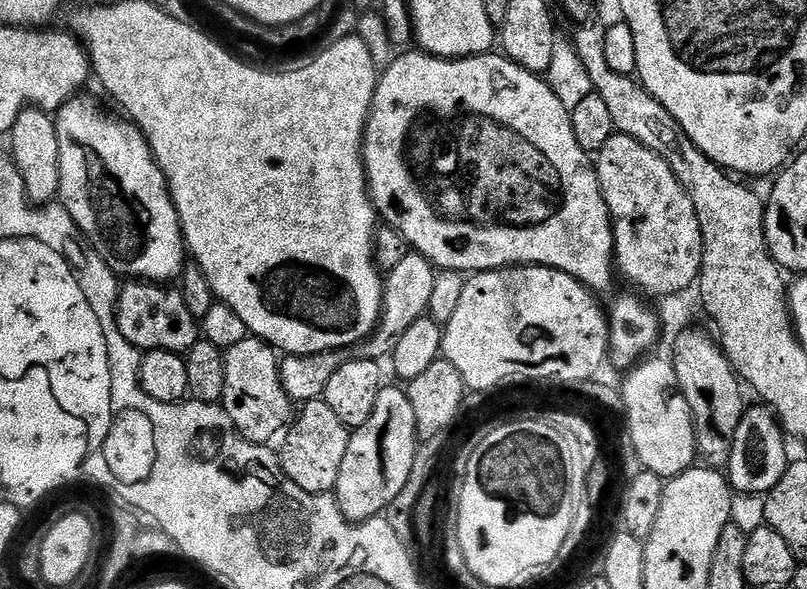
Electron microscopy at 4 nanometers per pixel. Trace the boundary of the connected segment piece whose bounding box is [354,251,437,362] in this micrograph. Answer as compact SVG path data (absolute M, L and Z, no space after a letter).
M409 251L394 266L394 270L386 273L384 280L384 309L380 311L380 323L376 325L376 331L363 344L355 345L354 352L357 357L365 360L383 361L395 348L398 338L414 326L414 322L425 319L430 306L430 293L434 290L434 278L437 269L425 256L419 256L417 252Z

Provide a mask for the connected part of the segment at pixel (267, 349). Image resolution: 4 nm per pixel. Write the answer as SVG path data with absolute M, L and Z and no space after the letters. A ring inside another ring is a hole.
M243 340L238 342L238 346L230 346L224 352L224 369L226 386L222 407L236 428L236 433L251 444L267 445L272 442L268 440L274 439L276 435L279 437L293 419L294 401L288 397L280 377L277 349L265 340Z

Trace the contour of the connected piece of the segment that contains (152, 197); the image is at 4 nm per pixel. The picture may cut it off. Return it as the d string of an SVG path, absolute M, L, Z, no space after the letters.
M80 99L68 100L54 116L60 147L59 203L64 205L70 218L80 227L80 235L90 245L91 251L104 259L106 266L116 277L128 282L175 281L186 267L184 232L180 228L172 196L168 192L168 179L156 165L147 138L135 124L125 123L123 119L115 120L114 117L107 116L94 101Z

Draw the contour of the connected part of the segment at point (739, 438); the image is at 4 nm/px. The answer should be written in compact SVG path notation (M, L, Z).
M749 407L738 422L738 428L734 430L726 475L736 494L767 494L776 485L778 478L782 478L790 463L788 448L784 445L784 429L767 407L759 407Z

